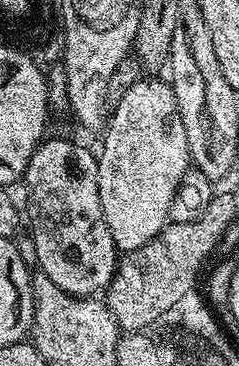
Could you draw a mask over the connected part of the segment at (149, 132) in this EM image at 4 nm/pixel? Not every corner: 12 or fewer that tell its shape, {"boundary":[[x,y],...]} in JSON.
{"boundary":[[138,81],[97,151],[119,251],[170,222],[192,166],[173,85]]}

